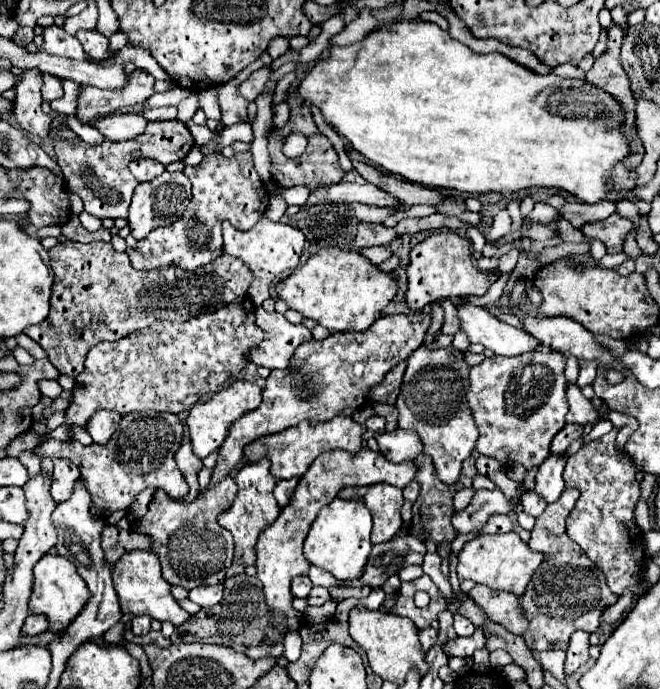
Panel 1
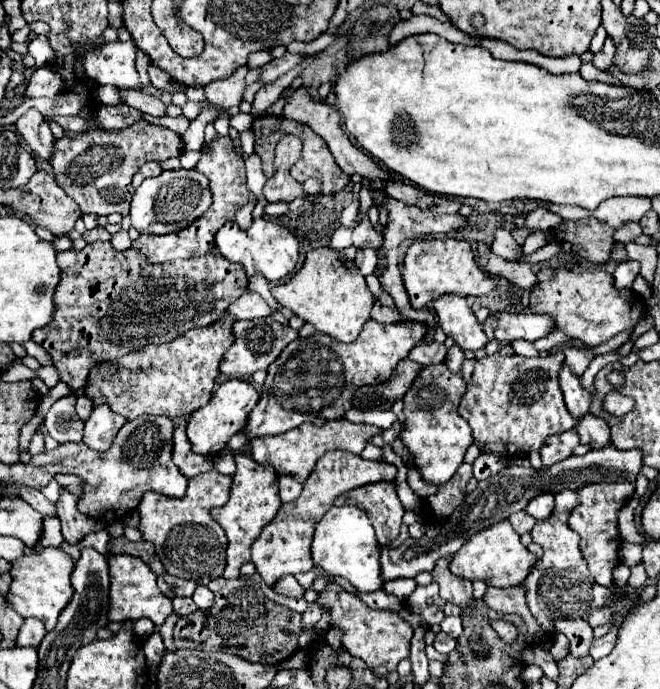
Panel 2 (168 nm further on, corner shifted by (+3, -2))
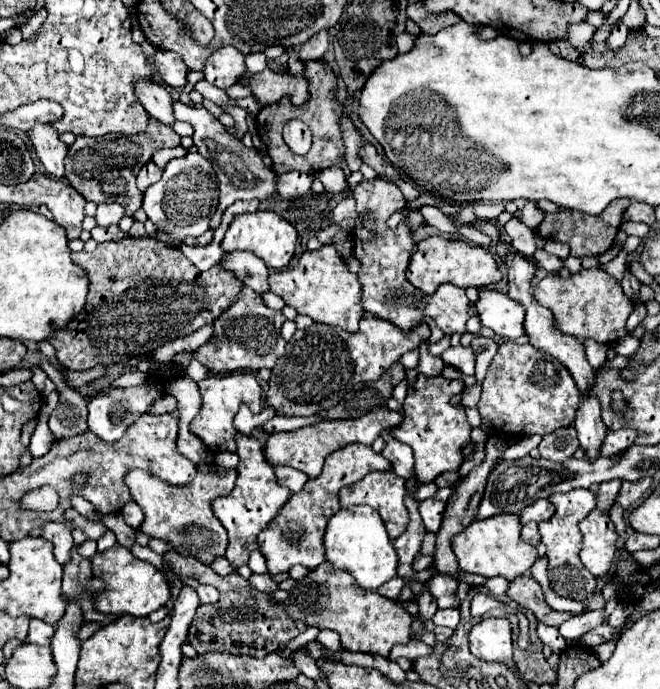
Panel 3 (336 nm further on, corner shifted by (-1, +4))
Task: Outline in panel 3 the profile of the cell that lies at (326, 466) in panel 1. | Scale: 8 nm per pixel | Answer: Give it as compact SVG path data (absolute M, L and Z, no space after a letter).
M351 443L325 459L323 473L315 479L309 479L305 487L293 495L287 505L279 511L279 515L259 533L259 549L267 559L269 573L287 573L293 565L303 565L307 569L315 569L319 563L325 561L323 549L323 535L331 515L339 511L339 491L347 485L361 481L371 471L389 471L391 463L381 455L375 453L371 447Z

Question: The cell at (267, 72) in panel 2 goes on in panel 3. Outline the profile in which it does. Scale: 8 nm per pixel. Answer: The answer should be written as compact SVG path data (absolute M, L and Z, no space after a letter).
M323 29L323 31L315 33L315 37L311 37L311 41L297 47L297 57L303 61L305 59L321 59L327 51L327 45L329 45L329 35Z

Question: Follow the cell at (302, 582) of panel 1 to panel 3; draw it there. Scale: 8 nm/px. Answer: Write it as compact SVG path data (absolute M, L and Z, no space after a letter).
M253 573L251 579L249 579L249 583L251 583L255 589L263 591L263 593L273 593L273 591L277 589L277 583L275 583L269 575L257 575L257 573Z

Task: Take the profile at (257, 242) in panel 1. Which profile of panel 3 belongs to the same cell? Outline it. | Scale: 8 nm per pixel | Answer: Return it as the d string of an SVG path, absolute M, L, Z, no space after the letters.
M255 211L255 213L243 213L235 215L233 221L227 227L227 233L223 237L223 251L251 251L259 259L267 263L271 269L283 269L289 265L293 253L295 253L295 241L297 241L297 231L291 223L287 223L281 215L273 211Z

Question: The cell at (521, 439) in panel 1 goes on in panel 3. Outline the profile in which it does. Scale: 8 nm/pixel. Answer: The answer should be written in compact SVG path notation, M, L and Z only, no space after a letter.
M507 341L497 349L497 355L487 369L477 409L483 421L505 437L525 437L533 433L547 435L559 427L571 425L575 421L577 405L579 387L565 365L559 365L555 357L529 343L519 345Z

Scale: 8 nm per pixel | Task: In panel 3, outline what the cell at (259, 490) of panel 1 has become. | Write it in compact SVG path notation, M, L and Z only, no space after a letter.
M237 433L237 455L239 455L239 467L237 467L239 477L237 477L235 489L229 495L217 497L213 501L213 513L229 533L229 545L227 545L225 557L235 567L247 563L249 553L257 549L259 531L269 525L269 521L279 513L279 509L285 505L285 501L291 495L289 489L283 489L277 485L273 467L267 463L263 455L263 447L257 437Z

